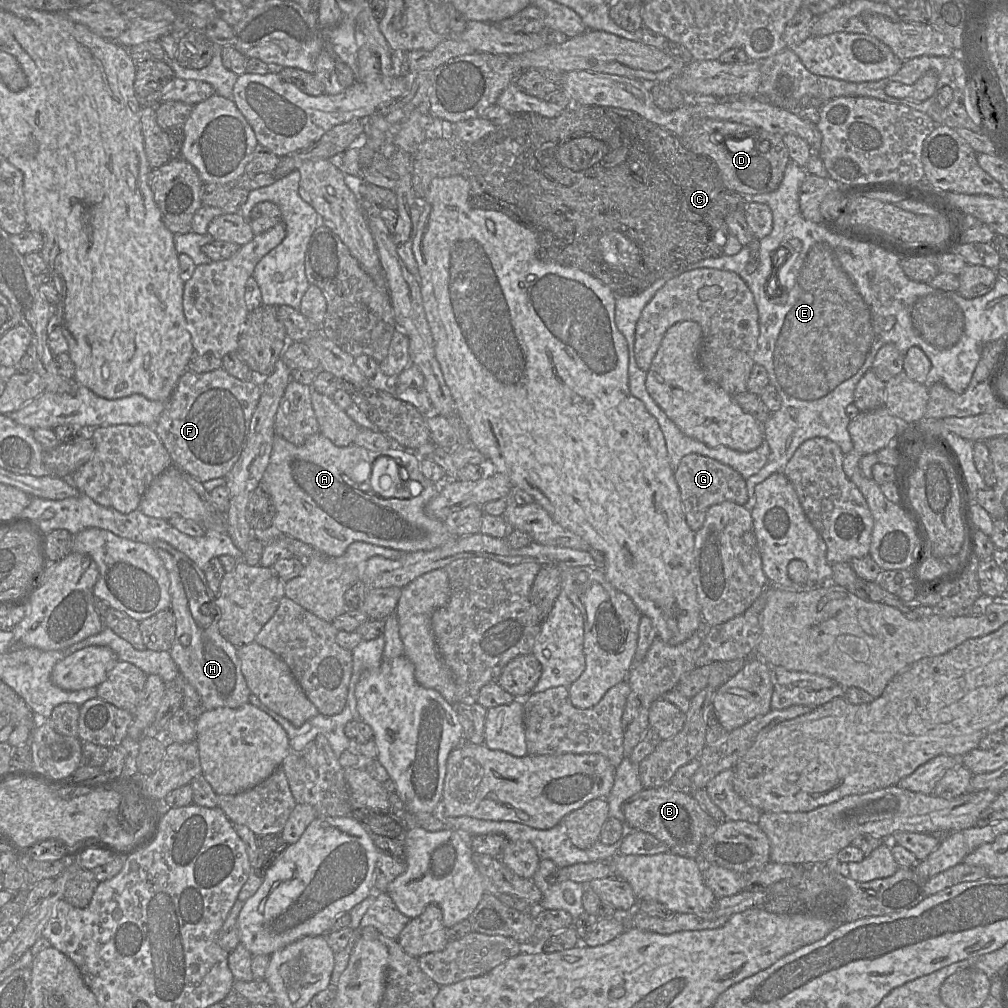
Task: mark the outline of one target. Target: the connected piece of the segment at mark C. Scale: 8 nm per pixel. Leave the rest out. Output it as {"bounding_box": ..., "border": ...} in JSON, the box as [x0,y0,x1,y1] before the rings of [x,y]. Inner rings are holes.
{"bounding_box":[462,105,745,299],"border":[[[571,105],[569,108],[564,110],[560,115],[552,118],[544,117],[535,113],[528,112],[519,112],[512,113],[510,120],[503,124],[502,126],[498,126],[494,132],[487,135],[483,139],[473,142],[469,144],[468,148],[468,169],[465,169],[462,175],[468,179],[470,182],[470,205],[476,208],[487,209],[487,210],[495,210],[502,212],[512,218],[515,222],[520,224],[521,226],[531,230],[537,236],[538,244],[537,244],[537,258],[545,263],[554,263],[564,267],[571,267],[578,269],[582,272],[585,272],[594,278],[598,279],[604,285],[608,286],[613,293],[615,294],[615,299],[617,297],[632,297],[640,295],[642,292],[651,287],[657,280],[664,277],[665,275],[674,272],[682,267],[685,267],[690,264],[697,263],[699,261],[709,259],[709,258],[717,258],[724,255],[724,245],[725,245],[725,236],[729,234],[728,227],[726,223],[727,215],[736,209],[742,209],[745,203],[744,197],[728,188],[726,188],[723,184],[720,172],[713,161],[705,156],[696,155],[687,149],[685,149],[681,142],[679,136],[665,130],[664,128],[644,119],[640,115],[623,110],[615,107],[599,107],[599,106],[582,106],[582,105]]]}

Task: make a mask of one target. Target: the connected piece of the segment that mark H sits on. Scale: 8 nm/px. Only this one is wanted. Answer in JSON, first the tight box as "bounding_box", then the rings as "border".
{"bounding_box":[152,540,251,711],"border":[[[157,540],[152,547],[163,561],[170,580],[170,609],[176,622],[170,654],[180,673],[200,695],[204,711],[220,707],[237,708],[248,703],[251,691],[241,671],[238,648],[219,632],[220,609],[203,570],[165,541]]]}

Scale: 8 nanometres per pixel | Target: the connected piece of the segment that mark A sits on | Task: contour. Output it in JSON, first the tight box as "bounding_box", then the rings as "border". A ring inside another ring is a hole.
{"bounding_box":[260,432,457,557],"border":[[[320,432],[308,438],[302,445],[294,445],[279,435],[274,437],[269,464],[260,481],[261,488],[274,507],[272,528],[276,533],[300,540],[321,554],[329,557],[342,556],[350,544],[356,541],[391,548],[403,553],[432,550],[457,538],[447,529],[444,521],[425,513],[427,503],[437,495],[440,484],[426,479],[420,470],[420,457],[405,448],[392,445],[381,451],[371,451],[351,444],[338,447]],[[380,457],[391,457],[398,462],[405,482],[412,480],[420,484],[421,493],[409,498],[385,498],[371,489],[370,476],[374,462]]]}

